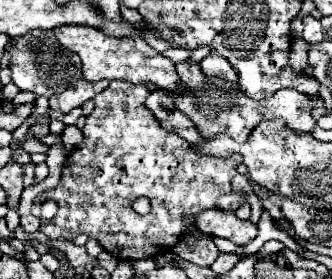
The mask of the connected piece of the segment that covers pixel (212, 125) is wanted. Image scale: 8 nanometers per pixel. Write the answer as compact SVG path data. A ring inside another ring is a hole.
M190 60L178 62L176 74L180 76L180 84L184 84L188 92L178 98L172 96L170 100L176 104L176 108L180 108L180 112L184 112L192 120L192 124L196 124L196 130L204 138L226 134L236 142L244 142L256 124L260 124L262 120L280 120L280 118L294 132L312 132L316 128L316 120L312 116L312 100L308 100L308 96L292 88L278 90L270 100L254 102L242 94L238 84L228 80L216 80L214 76L204 76L204 72L200 72L200 66L192 64Z

